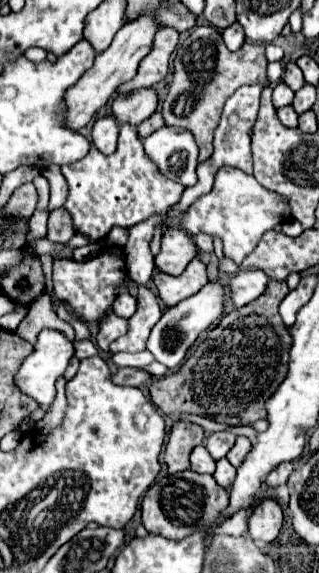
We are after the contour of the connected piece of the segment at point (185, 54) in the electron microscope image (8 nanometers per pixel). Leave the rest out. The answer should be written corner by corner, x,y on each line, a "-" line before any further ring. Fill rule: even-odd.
210,24
196,26
190,36
178,46
174,58
174,80
162,104
162,114
168,126
178,126
194,134
200,148
200,162
208,160
212,154
212,138
220,122
224,102
244,84
270,86
266,68
268,60
264,56
264,44
246,42
240,50
230,52
220,32

